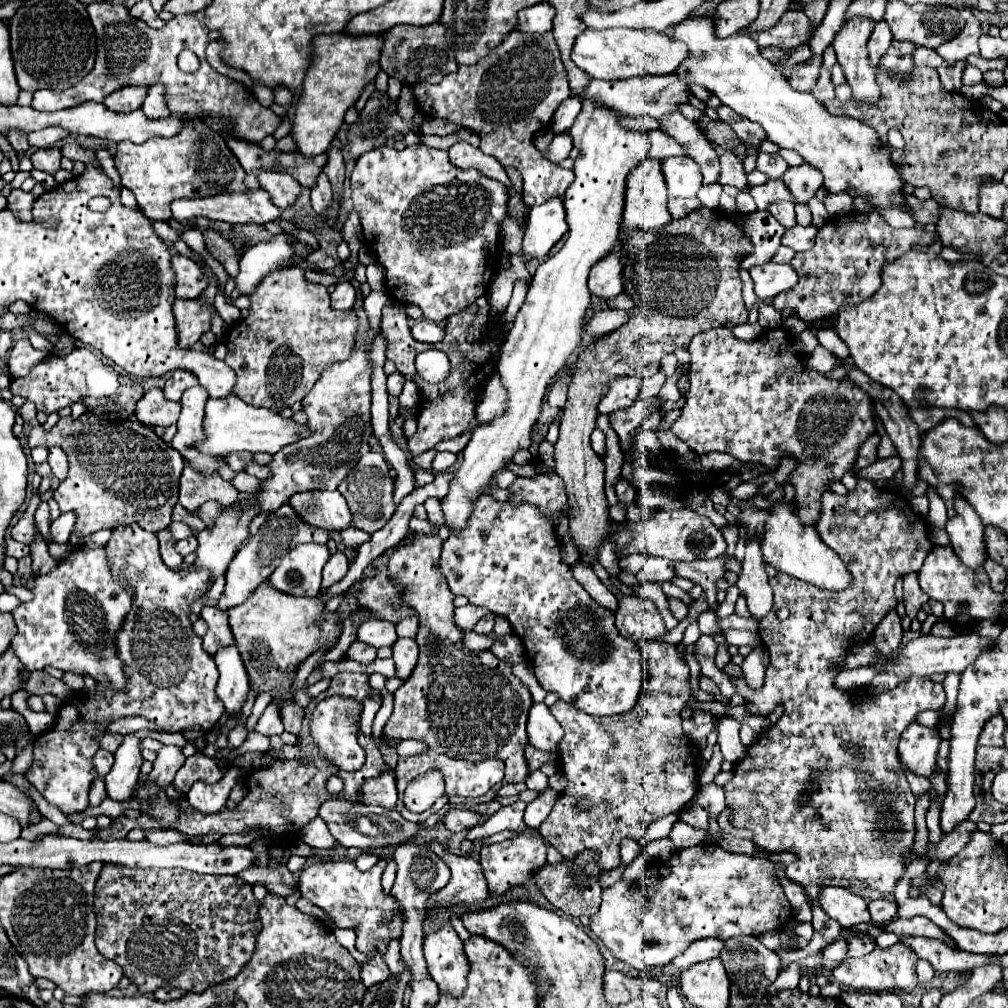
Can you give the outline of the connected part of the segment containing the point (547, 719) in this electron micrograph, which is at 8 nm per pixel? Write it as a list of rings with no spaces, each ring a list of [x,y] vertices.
[[[533,704],[529,710],[529,722],[527,722],[527,736],[529,744],[553,752],[557,748],[557,742],[563,736],[563,730],[559,722],[551,716],[549,708],[545,704]]]

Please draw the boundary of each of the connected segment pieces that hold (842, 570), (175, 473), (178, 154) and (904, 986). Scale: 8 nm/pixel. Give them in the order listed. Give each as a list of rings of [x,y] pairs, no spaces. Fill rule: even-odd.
[[[777,500],[767,510],[773,510],[773,514],[769,514],[769,522],[765,524],[765,538],[761,542],[761,554],[765,564],[827,590],[843,590],[851,584],[851,576],[845,564],[829,546],[823,544],[815,526],[801,526],[801,522],[797,522],[797,514],[793,514],[793,502]]]
[[[85,412],[79,418],[59,418],[51,430],[45,430],[43,424],[33,426],[29,446],[59,446],[67,454],[69,474],[53,492],[53,498],[61,512],[77,514],[75,532],[89,536],[103,528],[113,530],[133,522],[149,532],[159,532],[171,524],[185,460],[153,428],[137,420],[107,420]]]
[[[187,120],[181,132],[173,138],[151,138],[143,144],[119,142],[113,156],[121,182],[129,188],[139,204],[139,210],[149,220],[171,220],[169,204],[175,198],[211,196],[221,192],[243,192],[243,168],[229,150],[225,138],[211,130],[203,120]]]
[[[903,942],[891,946],[891,948],[879,948],[875,946],[871,954],[865,956],[867,960],[843,960],[833,970],[833,978],[837,984],[843,984],[853,990],[869,990],[869,992],[883,992],[883,990],[899,990],[899,992],[913,992],[917,986],[917,974],[915,966],[919,956],[905,946]]]

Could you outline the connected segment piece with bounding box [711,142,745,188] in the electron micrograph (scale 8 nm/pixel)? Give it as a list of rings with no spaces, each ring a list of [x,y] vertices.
[[[711,142],[711,146],[717,150],[719,160],[721,160],[721,176],[719,176],[719,184],[727,184],[727,186],[735,186],[735,188],[745,188],[745,170],[741,160],[727,148]]]

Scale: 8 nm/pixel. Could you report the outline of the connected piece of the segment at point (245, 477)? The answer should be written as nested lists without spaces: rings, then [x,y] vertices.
[[[237,472],[231,478],[231,484],[239,490],[239,492],[253,492],[259,486],[259,480],[255,476],[249,476],[247,472]]]

